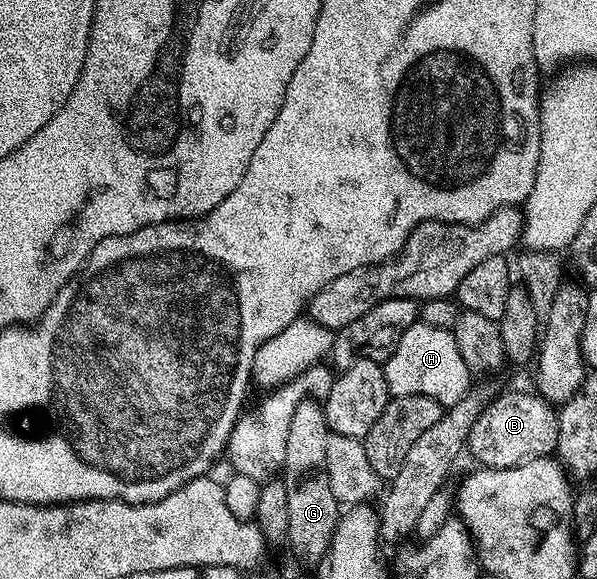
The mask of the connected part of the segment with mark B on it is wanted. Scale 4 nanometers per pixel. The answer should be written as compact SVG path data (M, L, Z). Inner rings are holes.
M506 392L478 413L466 448L483 468L511 468L536 458L553 457L558 447L558 412L541 396L530 392Z

